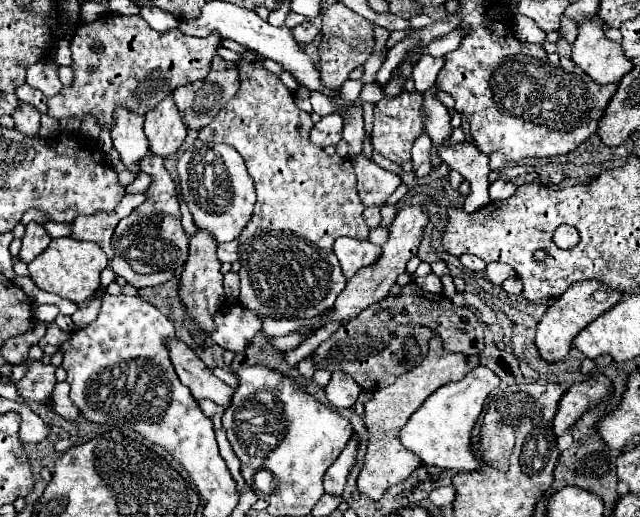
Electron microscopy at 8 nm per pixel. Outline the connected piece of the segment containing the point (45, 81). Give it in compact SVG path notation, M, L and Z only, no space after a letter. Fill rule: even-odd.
M50 59L30 66L26 82L41 90L48 98L58 94L63 87L58 76L58 66Z

